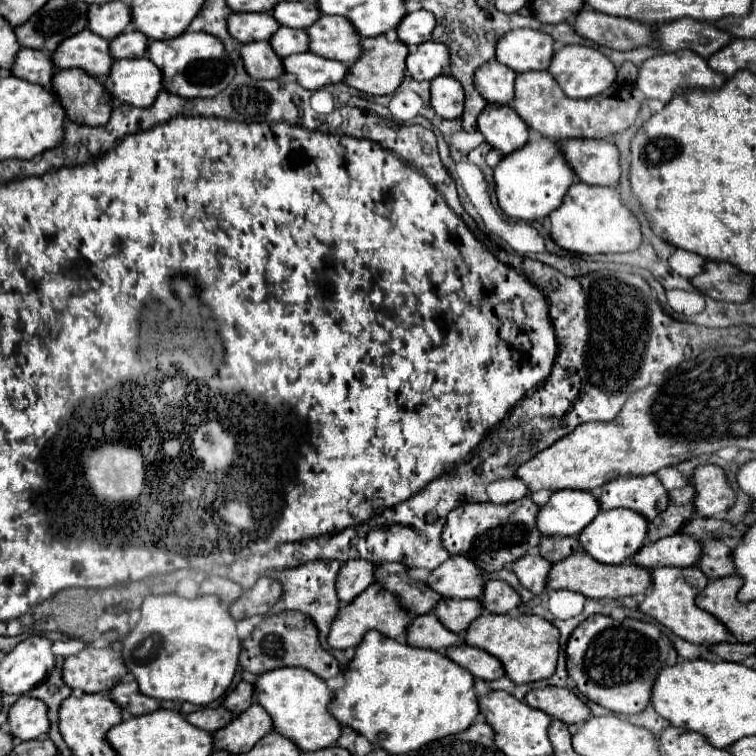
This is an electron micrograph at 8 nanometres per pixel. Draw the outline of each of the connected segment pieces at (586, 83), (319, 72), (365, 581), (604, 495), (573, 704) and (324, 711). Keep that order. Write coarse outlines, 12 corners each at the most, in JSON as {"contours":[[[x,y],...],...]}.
{"contours":[[[564,46],[548,72],[568,98],[592,98],[616,80],[596,48]],[[312,52],[282,58],[284,72],[306,90],[342,82],[338,60]],[[348,560],[338,574],[340,602],[352,602],[376,574],[368,560]],[[656,474],[602,486],[600,508],[630,508],[652,520],[668,508]],[[568,688],[530,690],[526,704],[566,724],[590,718]],[[302,668],[260,674],[258,704],[300,750],[334,746],[332,690]]]}

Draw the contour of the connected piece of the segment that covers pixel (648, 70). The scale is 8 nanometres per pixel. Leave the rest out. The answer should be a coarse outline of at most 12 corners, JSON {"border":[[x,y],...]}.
{"border":[[692,50],[656,54],[636,86],[666,104],[680,88],[714,90],[726,76]]}

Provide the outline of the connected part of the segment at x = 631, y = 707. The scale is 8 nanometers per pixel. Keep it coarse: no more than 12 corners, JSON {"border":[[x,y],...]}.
{"border":[[586,618],[566,644],[578,690],[642,712],[676,664],[652,622]]}

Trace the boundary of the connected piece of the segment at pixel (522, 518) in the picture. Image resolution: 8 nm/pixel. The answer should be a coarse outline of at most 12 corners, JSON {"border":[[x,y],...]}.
{"border":[[462,504],[444,548],[486,572],[538,552],[540,506]]}

